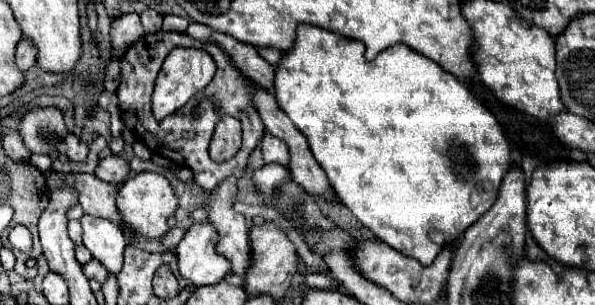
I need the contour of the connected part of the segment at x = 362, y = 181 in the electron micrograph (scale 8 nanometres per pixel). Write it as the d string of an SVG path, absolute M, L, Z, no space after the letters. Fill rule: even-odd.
M299 25L297 41L295 41L293 49L283 53L283 59L277 65L275 95L277 95L277 103L287 113L287 117L307 137L317 163L325 169L329 183L335 189L335 193L339 195L339 199L343 201L343 205L347 205L351 209L351 213L359 219L359 223L365 229L369 229L379 241L401 251L405 257L417 259L421 265L431 265L445 245L455 245L459 241L459 237L471 227L471 223L477 221L481 215L485 215L493 207L493 203L499 195L499 185L501 185L505 173L513 167L509 141L505 139L499 121L489 113L489 109L485 105L481 105L471 95L471 91L465 87L465 83L461 83L455 75L449 75L437 63L415 53L407 45L393 45L389 49L383 49L373 61L367 61L365 45L361 41L341 37L337 33L325 31L315 25Z

